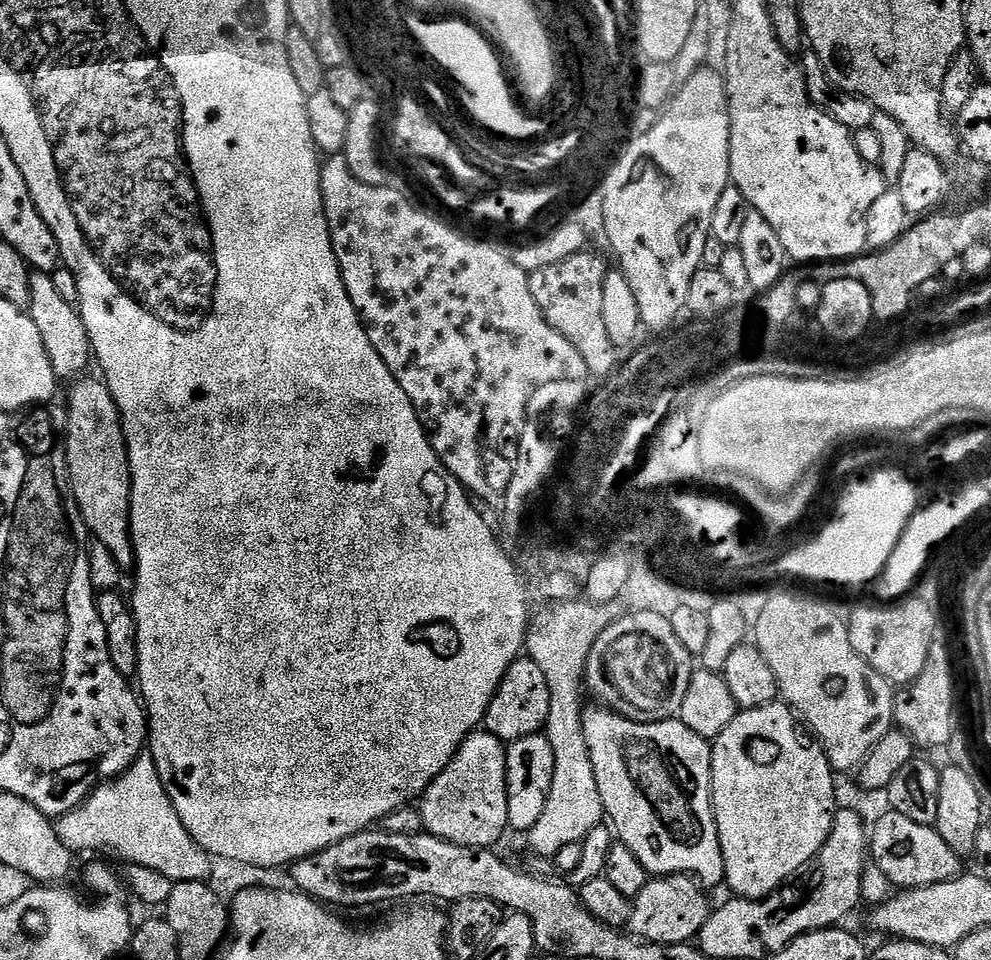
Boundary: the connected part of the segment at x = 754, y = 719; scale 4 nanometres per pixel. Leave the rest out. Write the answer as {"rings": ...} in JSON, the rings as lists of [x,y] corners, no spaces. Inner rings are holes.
{"rings":[[[775,700],[766,706],[749,708],[737,713],[730,726],[717,736],[712,747],[712,809],[718,826],[718,838],[722,846],[722,858],[724,859],[724,884],[729,888],[733,897],[741,900],[764,900],[772,892],[778,891],[789,883],[797,874],[815,860],[816,855],[822,850],[832,832],[832,825],[836,819],[838,803],[836,804],[836,780],[832,763],[829,762],[825,750],[819,741],[811,734],[803,734],[803,727],[796,714],[783,701]]]}

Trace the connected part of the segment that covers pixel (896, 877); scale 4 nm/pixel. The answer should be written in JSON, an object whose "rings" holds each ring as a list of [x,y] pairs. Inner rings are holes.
{"rings":[[[884,810],[873,824],[871,821],[870,860],[900,890],[925,888],[955,880],[962,872],[962,857],[946,846],[942,834],[938,834],[933,825],[913,822],[911,818],[906,818],[906,814],[891,810]]]}

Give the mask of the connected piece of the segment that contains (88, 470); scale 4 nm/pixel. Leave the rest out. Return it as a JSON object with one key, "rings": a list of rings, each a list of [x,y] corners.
{"rings":[[[85,375],[71,385],[72,393],[66,403],[66,435],[64,453],[68,459],[68,481],[84,524],[88,527],[92,540],[102,542],[110,554],[114,554],[114,562],[122,570],[135,565],[136,551],[132,545],[132,471],[128,461],[128,443],[124,437],[124,420],[120,416],[118,406],[110,394],[103,379]]]}

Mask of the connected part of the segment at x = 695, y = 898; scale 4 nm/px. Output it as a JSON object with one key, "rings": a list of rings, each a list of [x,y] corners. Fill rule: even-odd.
{"rings":[[[661,876],[649,879],[646,890],[638,894],[632,906],[632,916],[626,928],[631,935],[650,944],[687,944],[699,937],[708,915],[714,910],[708,905],[709,893],[691,876]]]}

